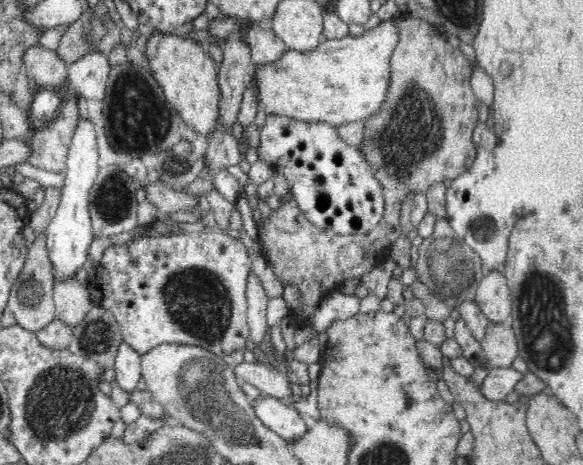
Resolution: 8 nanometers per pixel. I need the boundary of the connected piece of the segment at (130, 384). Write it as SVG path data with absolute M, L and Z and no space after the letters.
M122 342L119 345L114 368L109 374L130 397L142 378L141 357L141 354L137 354L137 351L133 351L127 343Z

